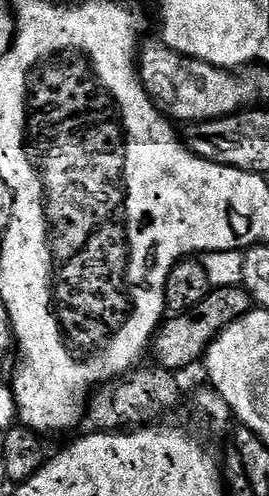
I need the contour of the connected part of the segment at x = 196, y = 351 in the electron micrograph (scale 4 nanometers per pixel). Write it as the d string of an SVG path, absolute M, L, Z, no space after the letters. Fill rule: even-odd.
M243 286L213 287L212 291L206 294L206 298L202 298L202 302L198 302L186 312L169 315L160 325L158 335L154 340L155 363L169 370L188 368L199 360L201 363L207 357L208 347L219 338L220 333L234 321L240 320L247 312L253 311L253 308L253 298Z

